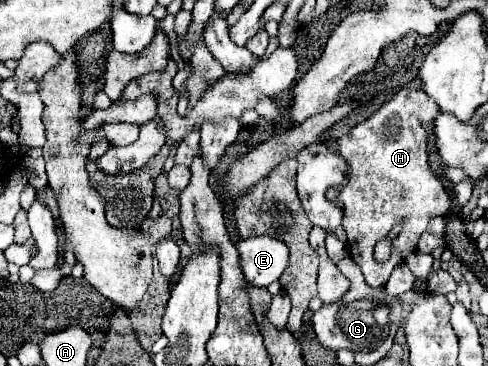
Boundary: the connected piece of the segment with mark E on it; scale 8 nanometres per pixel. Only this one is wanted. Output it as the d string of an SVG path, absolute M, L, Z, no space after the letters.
M252 236L236 244L240 268L250 286L266 288L276 282L288 264L288 248L272 236Z

